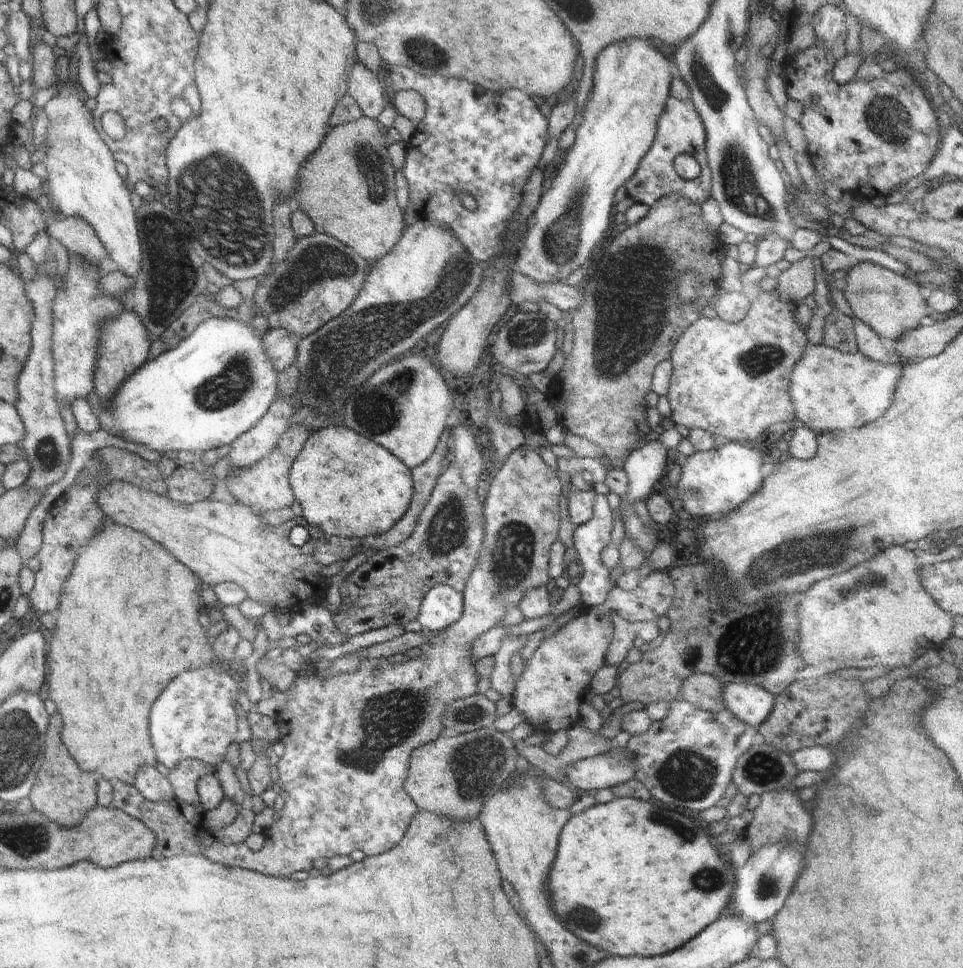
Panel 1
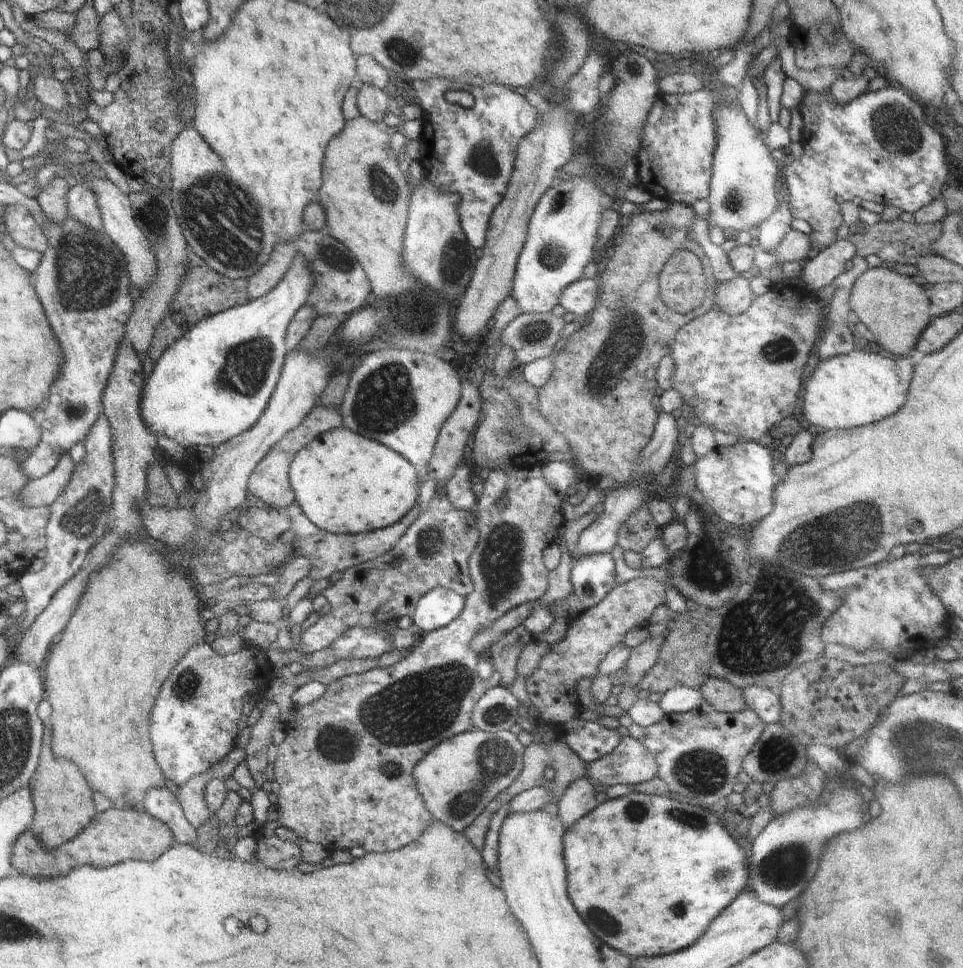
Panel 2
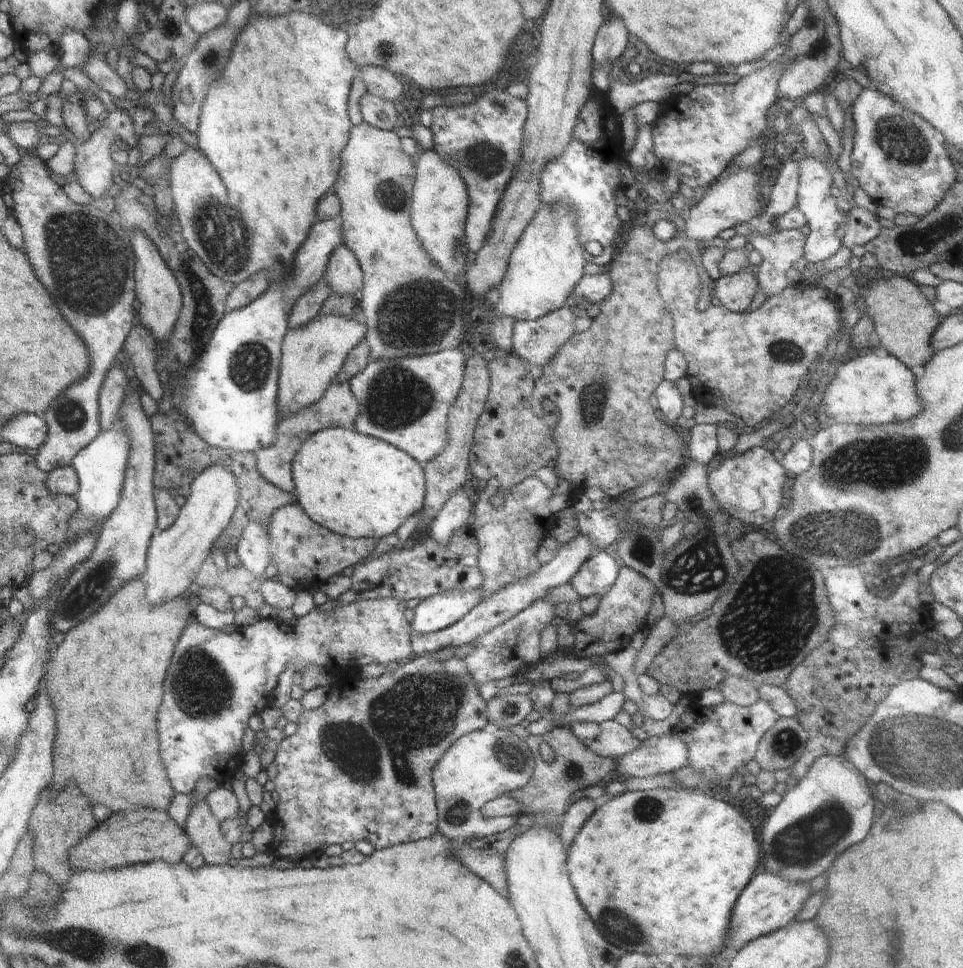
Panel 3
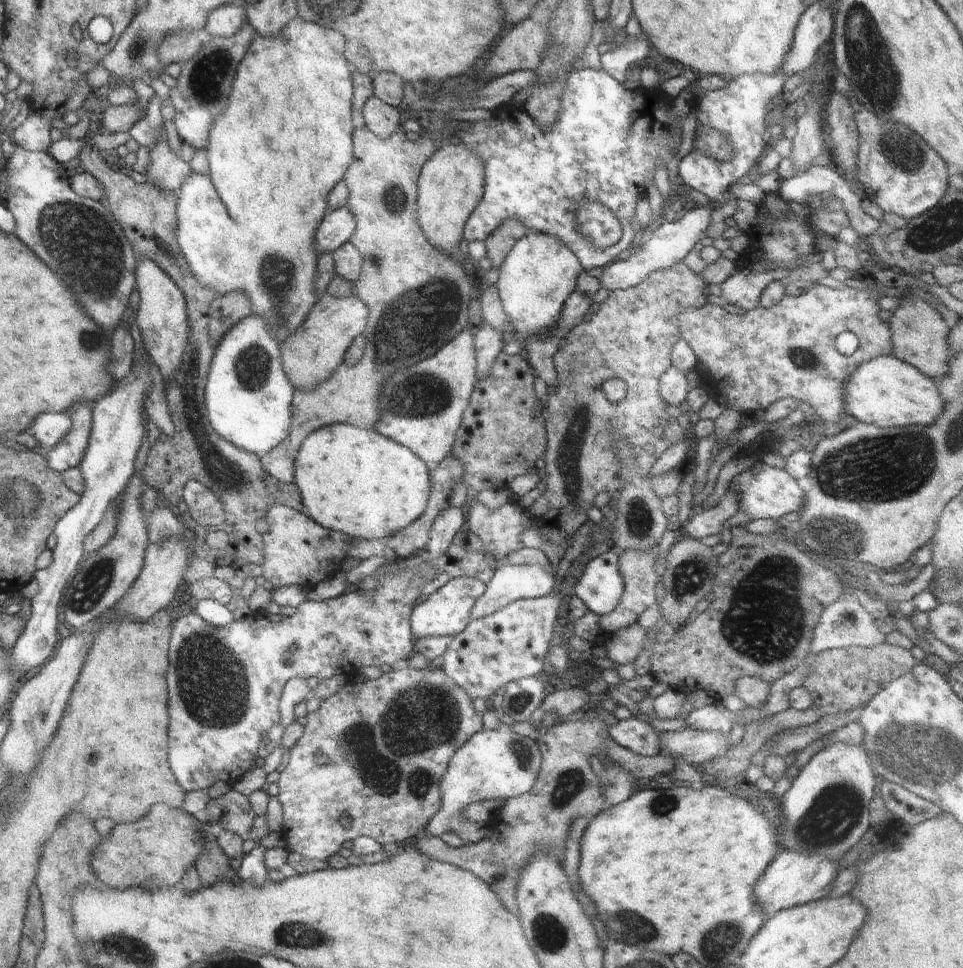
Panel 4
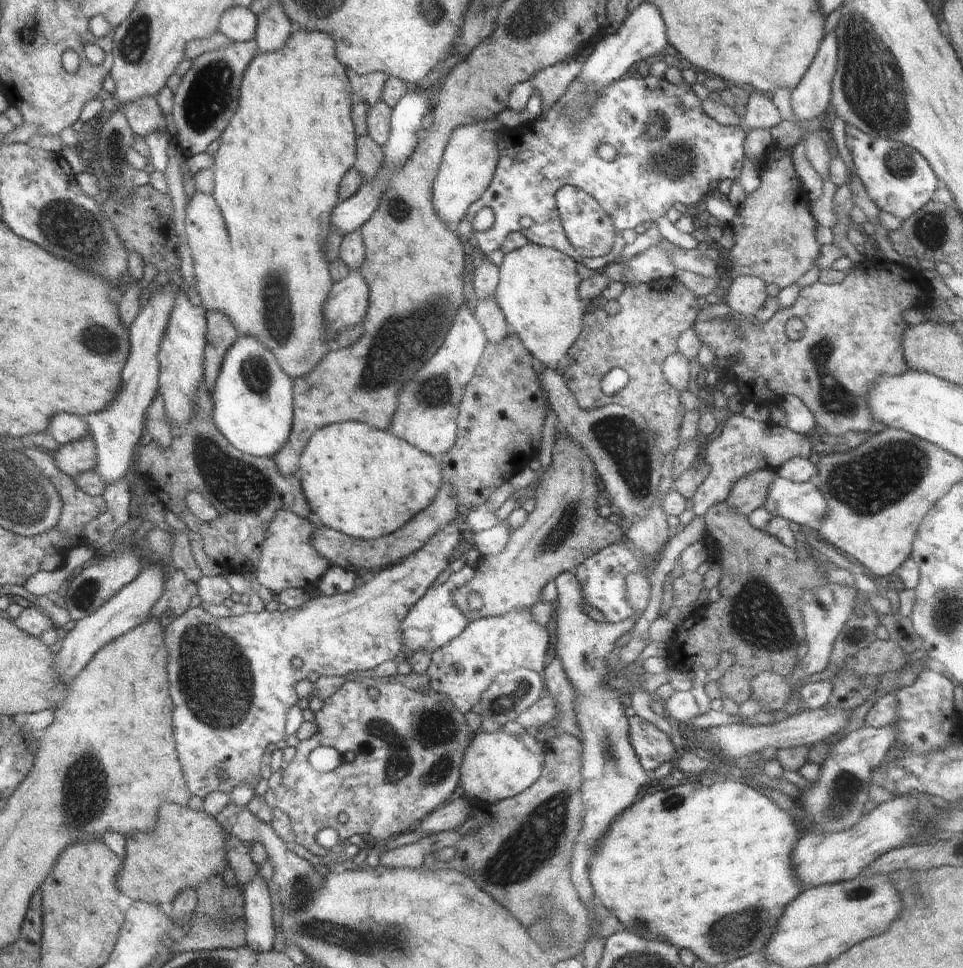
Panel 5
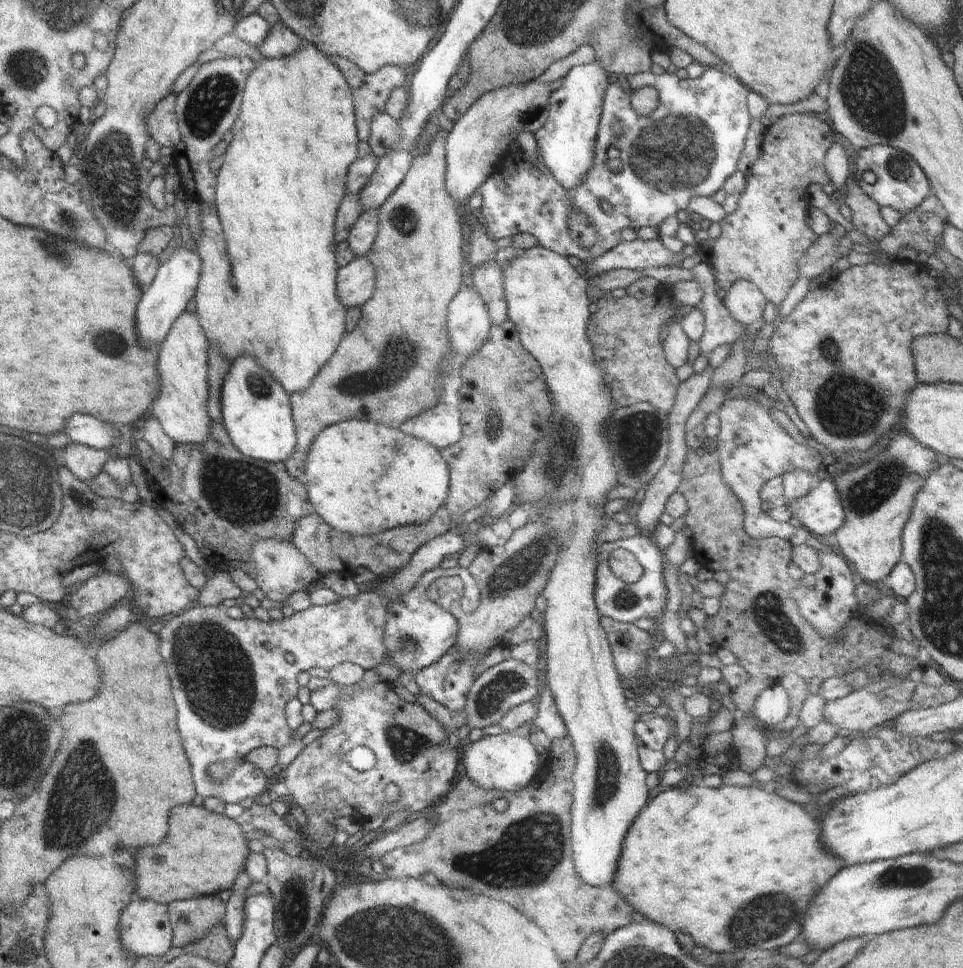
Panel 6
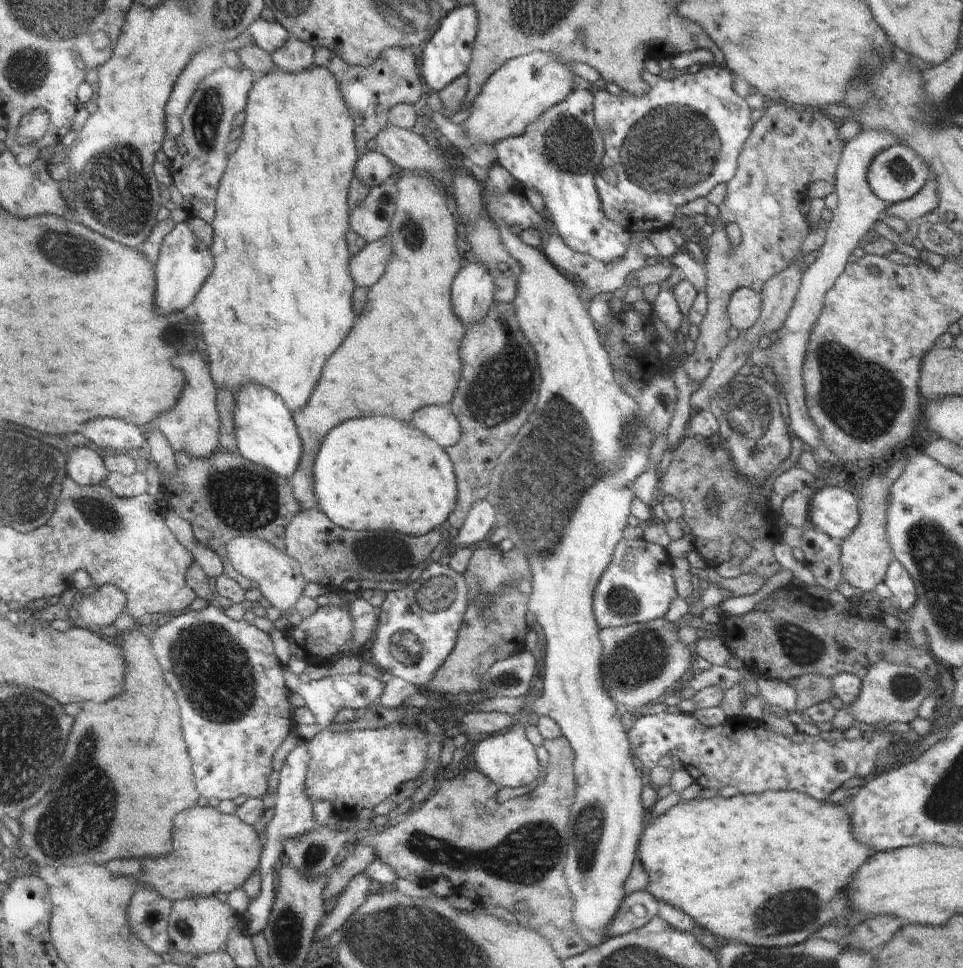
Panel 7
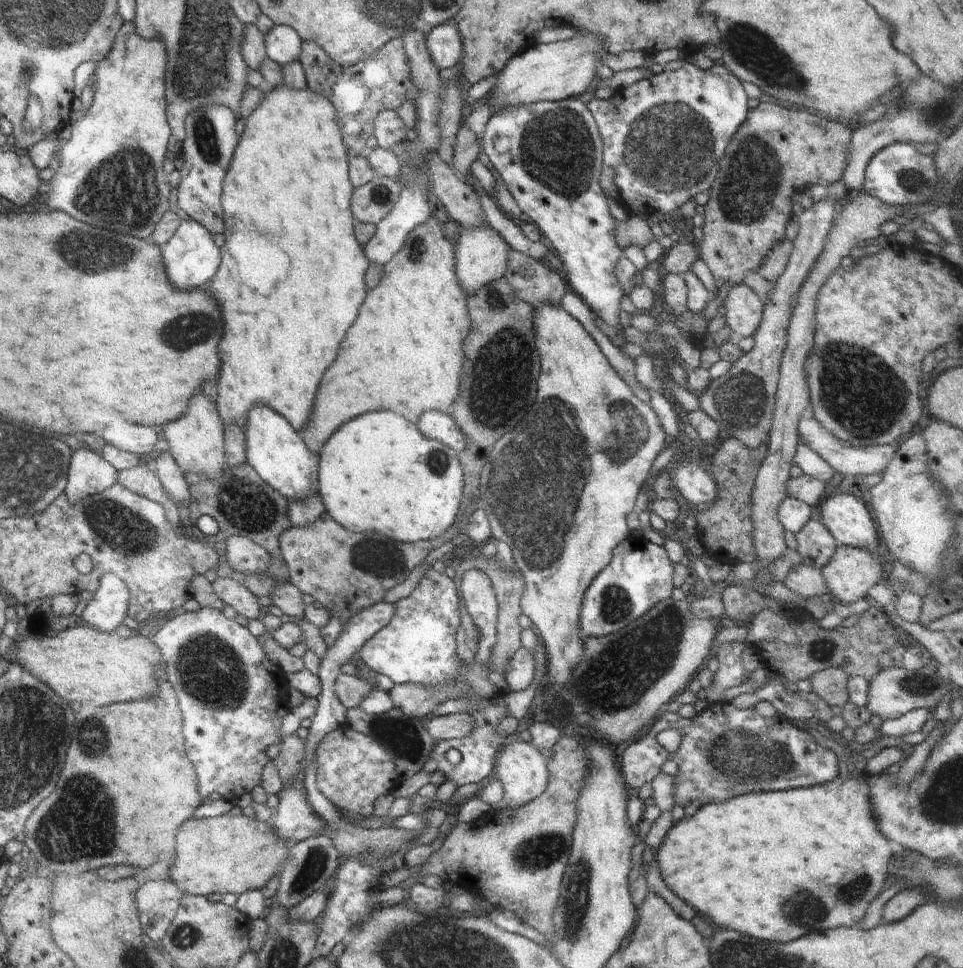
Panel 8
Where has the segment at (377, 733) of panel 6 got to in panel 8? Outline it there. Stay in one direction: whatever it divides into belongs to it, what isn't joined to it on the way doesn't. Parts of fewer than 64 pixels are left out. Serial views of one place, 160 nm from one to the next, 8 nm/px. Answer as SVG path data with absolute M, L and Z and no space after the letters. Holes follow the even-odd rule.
M344 723L326 735L315 752L316 786L335 807L352 814L370 816L373 814L373 802L382 794L392 793L400 784L402 776L396 770L395 762L389 752L368 735L355 731Z

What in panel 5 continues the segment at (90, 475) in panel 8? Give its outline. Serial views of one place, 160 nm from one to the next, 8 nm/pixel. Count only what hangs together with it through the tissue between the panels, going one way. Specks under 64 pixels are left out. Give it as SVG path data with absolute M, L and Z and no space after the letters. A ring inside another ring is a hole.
M88 433L81 440L64 444L56 451L55 463L60 471L72 478L94 470L99 464L95 440Z

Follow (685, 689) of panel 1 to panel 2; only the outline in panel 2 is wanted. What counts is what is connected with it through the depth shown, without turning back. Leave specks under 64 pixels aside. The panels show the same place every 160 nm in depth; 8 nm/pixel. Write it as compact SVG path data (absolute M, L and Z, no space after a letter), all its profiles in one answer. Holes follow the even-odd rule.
M708 678L698 688L704 704L710 705L719 713L740 712L747 708L743 690L721 678Z

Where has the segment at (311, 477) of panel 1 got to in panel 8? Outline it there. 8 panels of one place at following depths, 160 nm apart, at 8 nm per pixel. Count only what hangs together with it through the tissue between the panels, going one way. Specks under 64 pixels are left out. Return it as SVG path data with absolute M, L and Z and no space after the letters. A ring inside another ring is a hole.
M372 412L372 414L362 414L350 422L346 422L336 429L332 436L321 446L317 456L319 465L317 468L317 490L323 500L326 512L343 526L353 533L380 533L382 536L390 537L392 540L403 543L415 543L420 541L440 542L440 536L455 523L455 518L459 514L459 506L462 502L464 492L464 475L460 461L455 450L448 448L443 442L428 438L420 432L420 429L413 422L406 420L404 416L398 416L395 412Z

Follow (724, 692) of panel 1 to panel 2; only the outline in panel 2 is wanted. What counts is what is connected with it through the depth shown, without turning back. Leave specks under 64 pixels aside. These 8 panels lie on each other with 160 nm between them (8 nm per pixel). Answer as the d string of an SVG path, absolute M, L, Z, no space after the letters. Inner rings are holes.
M752 685L743 690L743 697L748 709L756 711L756 714L766 723L778 723L781 715L781 703L777 689Z

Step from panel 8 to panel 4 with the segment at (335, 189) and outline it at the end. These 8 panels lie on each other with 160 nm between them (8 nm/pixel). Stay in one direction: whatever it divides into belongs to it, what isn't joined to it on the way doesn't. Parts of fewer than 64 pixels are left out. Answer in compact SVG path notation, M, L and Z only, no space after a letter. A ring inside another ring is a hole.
M302 15L292 20L282 32L274 36L256 36L256 46L252 46L252 54L244 58L244 66L240 66L240 78L236 78L236 94L232 94L232 106L220 114L220 122L216 122L216 130L210 130L209 144L206 148L209 162L208 174L193 171L184 179L177 192L175 217L177 218L176 240L186 254L187 261L196 278L202 285L214 289L218 295L225 295L239 290L248 292L251 300L251 312L260 315L271 334L279 344L288 337L294 336L303 326L312 305L318 300L315 291L315 276L317 273L318 254L315 249L316 228L326 214L326 196L328 192L344 178L350 162L352 162L352 120L350 120L350 108L352 108L352 78L348 70L348 62L344 58L344 36L332 28L324 28L319 24L312 24Z

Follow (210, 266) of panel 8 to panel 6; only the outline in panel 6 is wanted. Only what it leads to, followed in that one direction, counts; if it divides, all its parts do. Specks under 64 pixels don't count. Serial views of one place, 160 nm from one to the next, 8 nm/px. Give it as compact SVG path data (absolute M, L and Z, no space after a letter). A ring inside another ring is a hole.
M182 244L163 264L159 264L156 276L143 292L137 308L136 330L140 330L140 342L144 342L144 346L160 348L167 341L171 327L186 312L188 302L195 298L202 272L203 259L199 252Z

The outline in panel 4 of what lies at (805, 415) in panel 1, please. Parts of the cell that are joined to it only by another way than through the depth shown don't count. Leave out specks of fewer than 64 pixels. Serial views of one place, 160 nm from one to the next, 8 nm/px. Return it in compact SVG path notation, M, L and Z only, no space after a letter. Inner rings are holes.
M882 355L863 362L847 378L844 387L843 407L845 414L876 424L876 426L930 426L942 412L942 398L934 380L922 374L915 366L892 355Z

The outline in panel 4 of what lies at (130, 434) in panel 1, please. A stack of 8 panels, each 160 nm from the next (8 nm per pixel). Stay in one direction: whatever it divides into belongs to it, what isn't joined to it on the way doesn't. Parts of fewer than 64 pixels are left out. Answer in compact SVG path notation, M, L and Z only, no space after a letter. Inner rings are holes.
M349 205L338 210L328 210L316 232L315 249L318 256L332 253L340 248L340 245L348 242L354 234L355 226L356 219ZM251 313L237 322L222 337L214 350L214 358L207 378L207 417L214 430L228 442L253 452L260 458L286 440L291 425L291 402L295 388L283 369L279 345L271 334L267 322L264 322L260 315Z

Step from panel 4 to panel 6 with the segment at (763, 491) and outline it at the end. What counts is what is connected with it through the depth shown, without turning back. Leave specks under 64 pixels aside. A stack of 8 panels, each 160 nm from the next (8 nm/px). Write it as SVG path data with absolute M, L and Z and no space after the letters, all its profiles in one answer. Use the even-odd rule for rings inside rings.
M821 474L819 481L816 488L786 506L792 517L800 518L801 524L810 533L824 540L844 526L846 514L832 478Z

